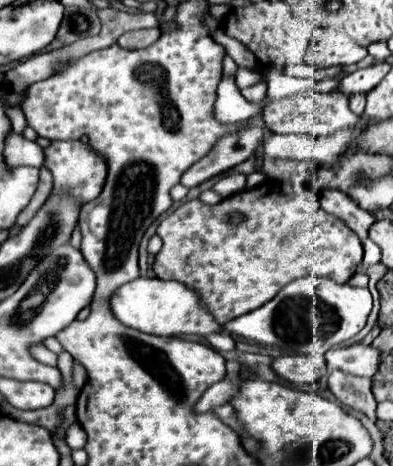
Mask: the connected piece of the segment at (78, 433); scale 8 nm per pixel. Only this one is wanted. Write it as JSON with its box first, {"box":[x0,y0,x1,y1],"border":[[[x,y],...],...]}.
{"box":[65,422,87,450],"border":[[[75,422],[75,424],[67,430],[67,438],[65,438],[65,442],[67,442],[67,446],[69,446],[71,450],[85,448],[85,444],[87,444],[87,436],[85,436],[85,432],[83,432],[83,428],[81,428],[79,422]]]}

